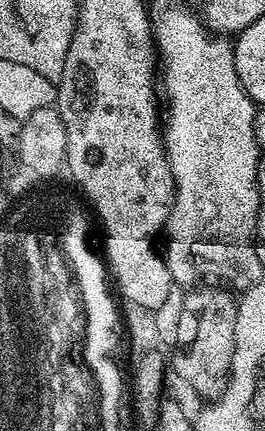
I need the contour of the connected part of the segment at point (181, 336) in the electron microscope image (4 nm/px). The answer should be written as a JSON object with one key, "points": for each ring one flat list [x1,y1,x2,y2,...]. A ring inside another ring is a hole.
{"points":[[205,285,186,293,190,294,186,296,185,303,181,306,181,315,177,318,177,342,181,345,181,351,174,358,172,355,171,370,199,397,216,400,228,388,229,372,233,368,233,355,237,347,238,299,220,285]]}

